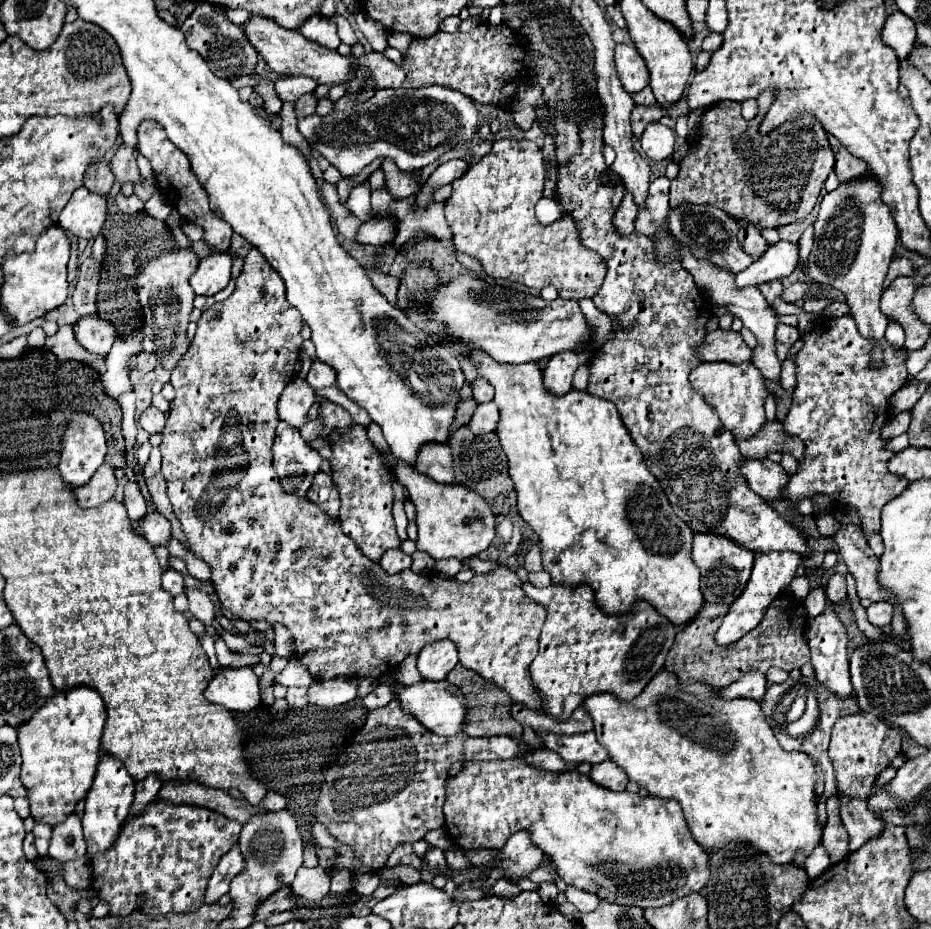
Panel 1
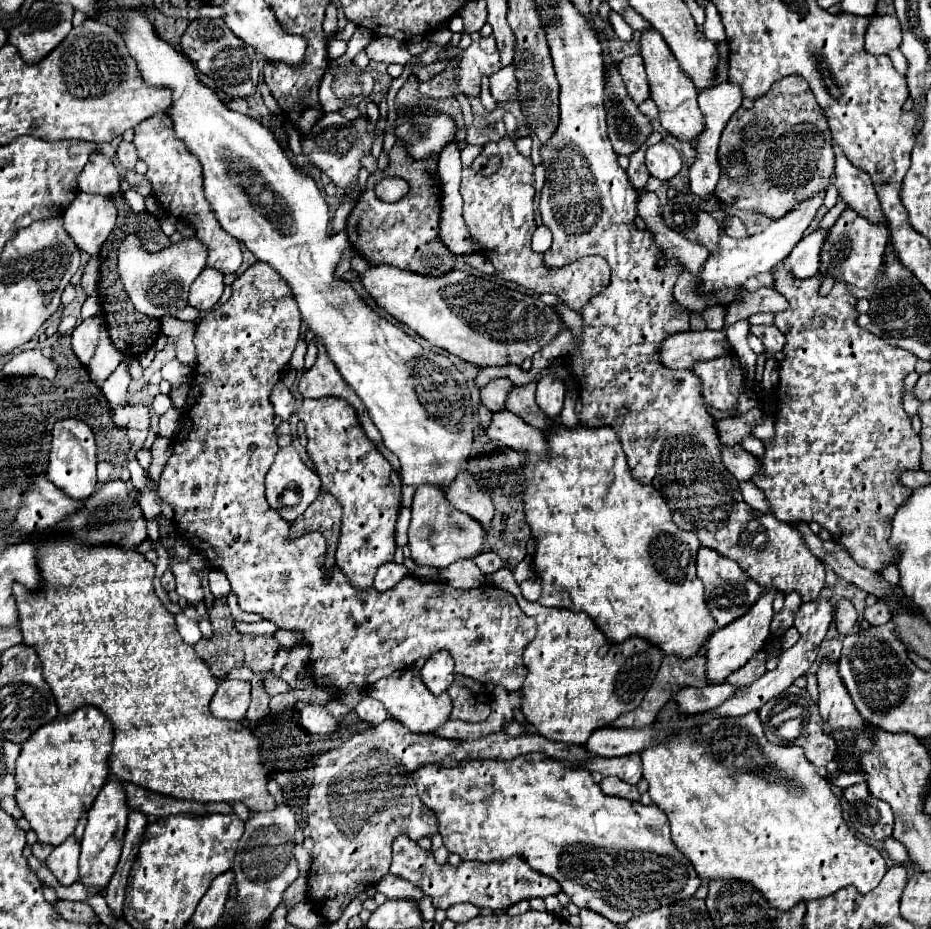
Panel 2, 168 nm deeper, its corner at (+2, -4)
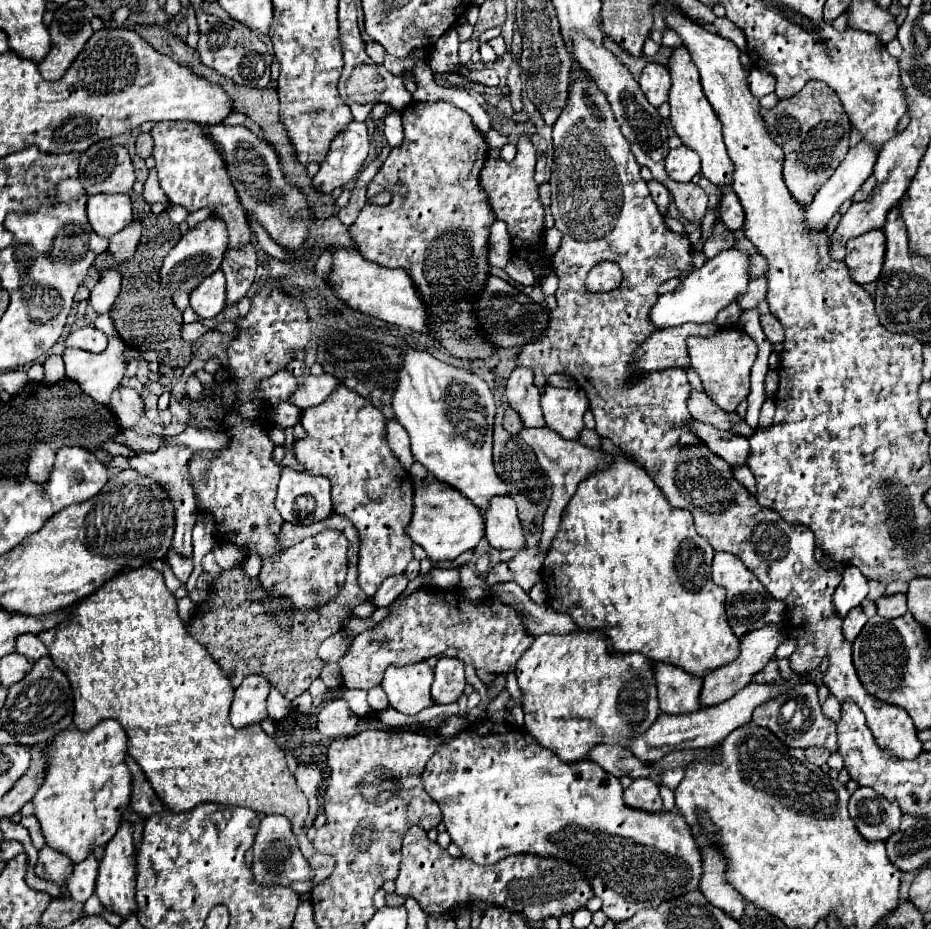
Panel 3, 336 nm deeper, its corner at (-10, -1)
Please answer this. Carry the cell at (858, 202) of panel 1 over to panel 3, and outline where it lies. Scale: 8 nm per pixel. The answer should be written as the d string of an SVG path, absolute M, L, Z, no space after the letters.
M871 229L847 243L845 265L853 281L859 285L871 283L879 277L885 259L885 235L881 229Z

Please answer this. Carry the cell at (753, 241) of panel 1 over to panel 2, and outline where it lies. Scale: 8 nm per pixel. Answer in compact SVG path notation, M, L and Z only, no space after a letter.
M729 216L729 218L725 220L725 232L727 232L727 236L731 236L731 238L745 238L745 236L747 236L745 226L741 224L741 220L739 220L737 216Z

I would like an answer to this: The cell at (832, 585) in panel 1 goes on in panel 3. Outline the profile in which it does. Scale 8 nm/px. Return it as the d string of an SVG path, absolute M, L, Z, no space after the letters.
M855 607L847 613L845 621L843 621L843 635L847 641L855 641L855 637L859 635L859 631L863 629L863 625L867 623L867 617L863 613L861 607Z

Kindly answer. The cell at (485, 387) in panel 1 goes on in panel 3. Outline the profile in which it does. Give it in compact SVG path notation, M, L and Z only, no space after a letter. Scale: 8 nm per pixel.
M517 367L507 381L505 395L509 407L517 411L525 427L545 425L541 405L539 405L539 389L533 385L533 369Z

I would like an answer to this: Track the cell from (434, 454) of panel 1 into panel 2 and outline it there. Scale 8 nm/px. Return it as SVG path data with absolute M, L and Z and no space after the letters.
M461 472L461 476L453 482L453 488L449 488L447 500L461 512L469 514L471 518L475 518L485 530L489 530L491 520L495 516L495 508L493 502L489 498L489 494L485 494L477 482L473 480L473 476L469 472Z

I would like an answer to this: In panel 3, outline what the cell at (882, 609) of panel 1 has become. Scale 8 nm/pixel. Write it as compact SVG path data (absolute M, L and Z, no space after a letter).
M895 593L889 597L877 599L877 613L887 619L901 617L903 613L907 613L907 597L903 593Z

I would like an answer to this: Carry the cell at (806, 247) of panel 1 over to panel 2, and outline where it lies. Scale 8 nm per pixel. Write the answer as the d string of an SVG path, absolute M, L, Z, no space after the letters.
M839 198L837 200L837 204L825 214L825 218L821 220L821 224L819 224L819 228L831 228L835 222L837 222L837 218L841 216L841 212L847 208L847 204L845 204L845 200L843 198Z

